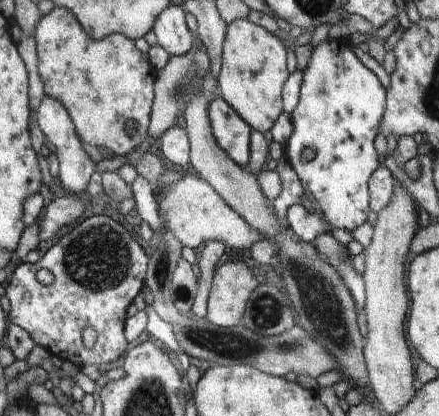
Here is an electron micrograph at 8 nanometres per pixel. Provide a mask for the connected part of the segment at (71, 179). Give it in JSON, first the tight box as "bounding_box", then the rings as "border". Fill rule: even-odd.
{"bounding_box":[36,93,97,197],"border":[[[44,93],[43,101],[39,103],[39,108],[36,110],[36,117],[43,136],[56,147],[59,169],[57,181],[61,181],[62,188],[67,189],[69,194],[88,197],[87,185],[91,175],[97,172],[97,163],[90,158],[83,147],[81,139],[77,137],[67,109],[59,103],[59,99],[53,99],[53,97],[49,97],[47,93]]]}

